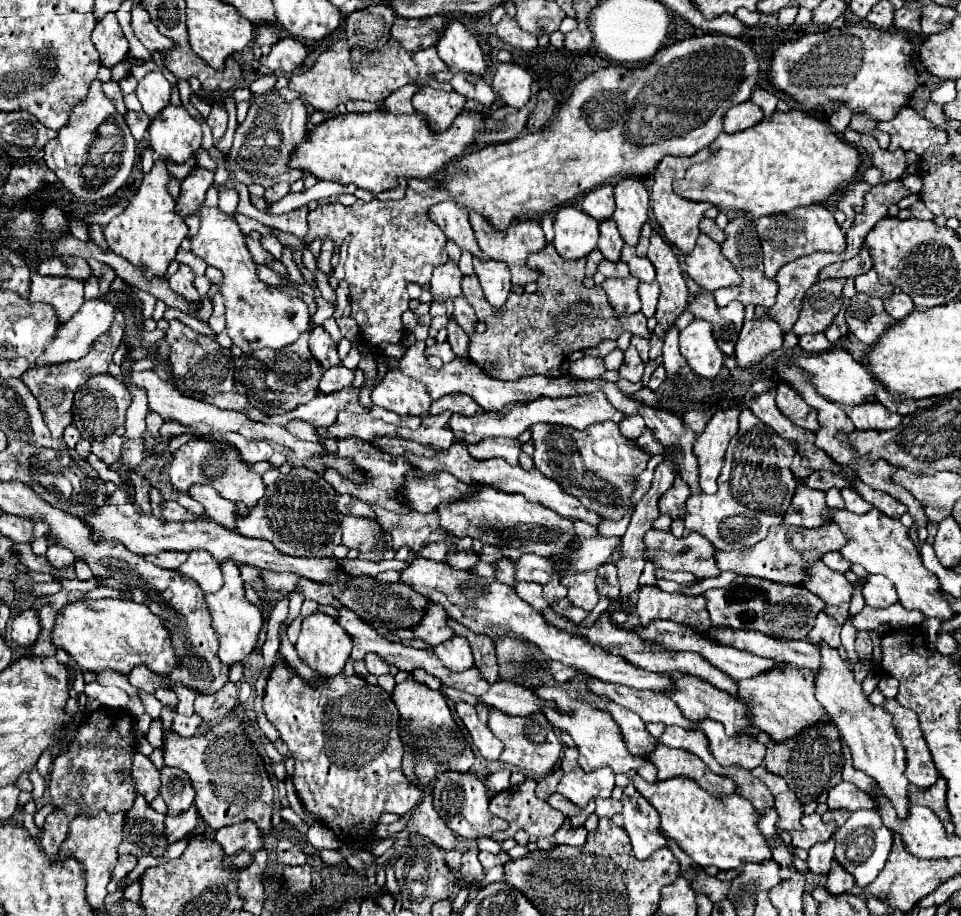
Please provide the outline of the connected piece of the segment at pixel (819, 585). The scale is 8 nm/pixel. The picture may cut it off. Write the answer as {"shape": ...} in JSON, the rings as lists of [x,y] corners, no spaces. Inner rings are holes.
{"shape":[[[816,562],[808,568],[808,590],[816,594],[820,600],[824,600],[830,606],[840,606],[844,602],[850,602],[854,584],[850,584],[844,574],[830,570],[824,562]]]}

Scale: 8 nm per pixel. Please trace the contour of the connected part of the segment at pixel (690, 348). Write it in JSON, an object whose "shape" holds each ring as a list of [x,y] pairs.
{"shape":[[[694,320],[680,332],[680,354],[700,378],[712,380],[722,370],[724,354],[712,336],[712,326],[704,320]]]}

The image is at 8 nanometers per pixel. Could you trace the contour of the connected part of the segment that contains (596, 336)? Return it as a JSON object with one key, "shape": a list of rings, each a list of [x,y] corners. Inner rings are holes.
{"shape":[[[548,244],[542,252],[530,256],[530,266],[538,268],[542,274],[538,278],[538,292],[536,294],[510,294],[508,302],[502,308],[494,308],[484,300],[482,288],[478,284],[476,276],[464,276],[462,280],[462,296],[472,304],[476,316],[480,322],[486,324],[486,330],[482,334],[476,334],[470,338],[470,358],[494,372],[494,368],[500,372],[500,380],[520,380],[524,376],[532,374],[542,374],[548,378],[558,378],[558,370],[562,362],[568,358],[570,352],[574,350],[586,350],[590,346],[598,346],[602,340],[618,340],[622,332],[632,332],[634,336],[650,338],[650,332],[646,330],[646,316],[644,314],[632,314],[624,318],[616,318],[612,306],[608,304],[606,292],[596,286],[596,288],[586,288],[582,284],[587,258],[581,258],[576,262],[564,262],[558,252],[554,250],[552,244]],[[494,312],[500,312],[500,318],[494,318]]]}

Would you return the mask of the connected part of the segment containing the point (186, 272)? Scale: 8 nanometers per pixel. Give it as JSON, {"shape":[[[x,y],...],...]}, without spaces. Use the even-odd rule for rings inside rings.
{"shape":[[[180,266],[180,270],[174,274],[174,276],[170,276],[168,278],[168,284],[170,284],[170,288],[178,294],[178,296],[182,296],[184,300],[188,300],[190,304],[194,304],[196,308],[202,304],[202,296],[196,292],[196,288],[194,288],[194,274],[190,272],[190,268],[188,266]]]}

